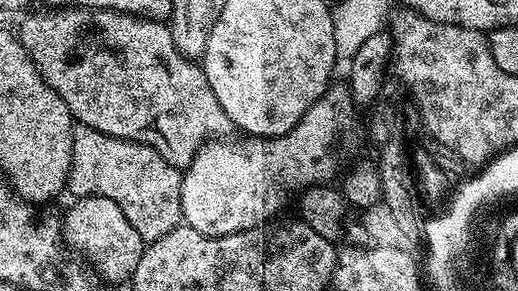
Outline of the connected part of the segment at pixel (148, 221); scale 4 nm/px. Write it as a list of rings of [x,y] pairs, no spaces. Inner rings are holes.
[[[77,125],[72,132],[72,163],[68,172],[67,193],[76,198],[102,196],[106,200],[114,200],[122,208],[122,216],[130,220],[134,232],[144,238],[145,243],[166,236],[178,225],[181,225],[184,213],[180,203],[181,167],[170,164],[154,152],[145,142],[131,142],[114,136],[106,136],[89,126]]]

